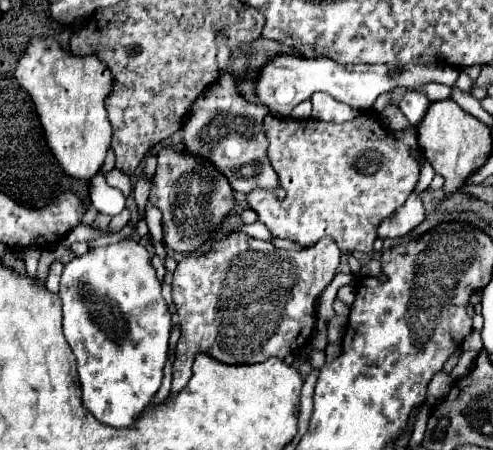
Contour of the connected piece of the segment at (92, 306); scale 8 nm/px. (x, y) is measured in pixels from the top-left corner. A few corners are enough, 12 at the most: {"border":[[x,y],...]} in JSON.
{"border":[[122,240],[64,264],[82,404],[132,426],[172,326],[150,252]]}

